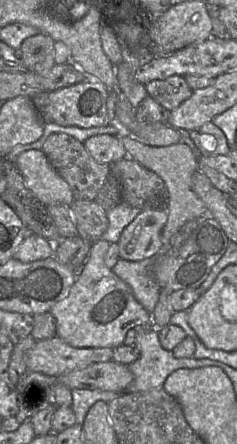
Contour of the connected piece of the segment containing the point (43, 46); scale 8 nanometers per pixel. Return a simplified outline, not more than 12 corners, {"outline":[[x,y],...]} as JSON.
{"outline":[[43,33],[25,39],[20,58],[27,71],[55,65],[55,41]]}

